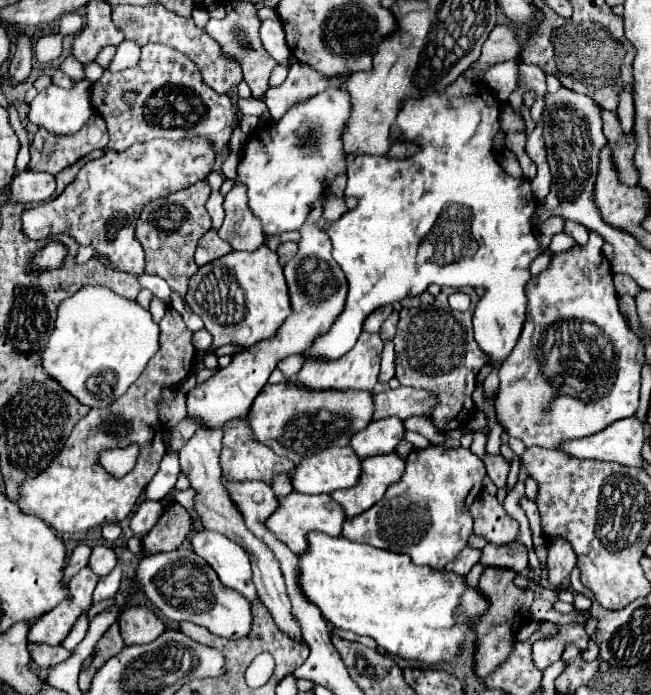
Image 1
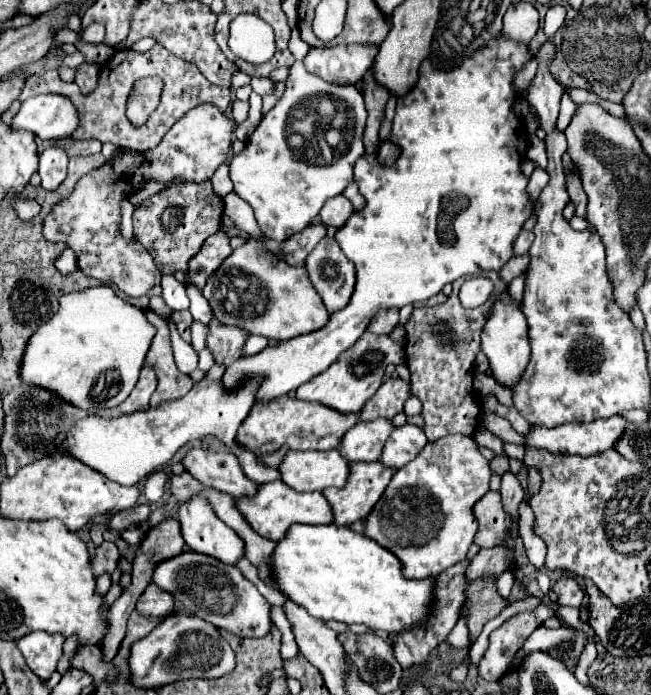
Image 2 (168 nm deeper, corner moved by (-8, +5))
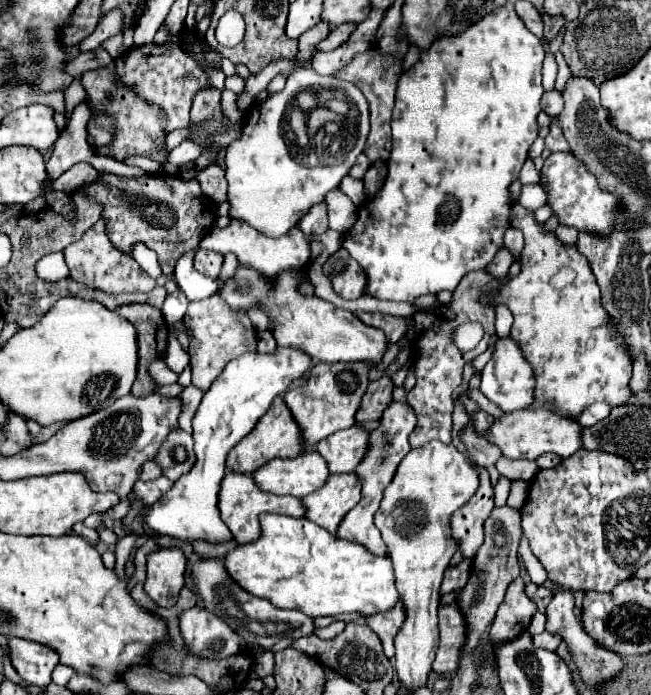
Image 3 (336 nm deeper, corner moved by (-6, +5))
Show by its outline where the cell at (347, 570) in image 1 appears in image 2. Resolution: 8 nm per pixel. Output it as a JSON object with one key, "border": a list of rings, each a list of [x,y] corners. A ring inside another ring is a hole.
{"border":[[[335,524],[291,526],[287,538],[277,542],[271,566],[277,588],[319,620],[365,624],[371,630],[401,634],[425,626],[431,618],[437,578],[405,578],[403,564],[391,550],[351,528]]]}

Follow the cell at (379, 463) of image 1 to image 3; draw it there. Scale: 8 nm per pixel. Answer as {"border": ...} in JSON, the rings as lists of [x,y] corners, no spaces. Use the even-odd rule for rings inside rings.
{"border":[[[331,474],[319,490],[305,496],[301,502],[305,506],[305,518],[335,534],[341,518],[355,506],[361,498],[361,482],[351,474]]]}

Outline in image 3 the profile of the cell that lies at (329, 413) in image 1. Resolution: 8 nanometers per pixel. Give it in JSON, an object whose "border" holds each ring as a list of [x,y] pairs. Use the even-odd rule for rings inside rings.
{"border":[[[277,396],[271,408],[261,416],[257,426],[229,452],[227,468],[239,474],[253,474],[257,468],[265,466],[273,458],[295,458],[303,452],[303,442],[299,434],[299,426],[295,424],[289,408],[285,406],[283,398]]]}

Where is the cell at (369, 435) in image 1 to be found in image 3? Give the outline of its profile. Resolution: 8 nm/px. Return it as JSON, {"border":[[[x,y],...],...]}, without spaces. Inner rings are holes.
{"border":[[[351,426],[323,438],[317,444],[317,452],[325,458],[331,474],[343,474],[355,470],[357,462],[361,462],[365,454],[367,442],[369,434],[357,426]]]}

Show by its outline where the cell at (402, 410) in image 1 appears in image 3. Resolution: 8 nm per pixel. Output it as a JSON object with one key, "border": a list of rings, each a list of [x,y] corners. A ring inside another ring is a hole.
{"border":[[[381,376],[379,380],[369,382],[367,392],[365,392],[363,400],[361,400],[361,406],[359,406],[357,414],[355,414],[355,420],[357,422],[379,420],[385,406],[393,400],[391,390],[393,390],[393,382],[387,376]]]}

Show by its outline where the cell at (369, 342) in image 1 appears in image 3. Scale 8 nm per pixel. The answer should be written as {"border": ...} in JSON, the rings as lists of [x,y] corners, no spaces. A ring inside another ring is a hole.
{"border":[[[341,362],[341,364],[315,364],[309,370],[309,380],[305,386],[289,388],[283,396],[285,404],[289,406],[293,420],[301,430],[303,450],[307,452],[313,448],[321,438],[345,430],[355,424],[357,406],[365,394],[365,386],[369,384],[369,368],[359,362]]]}

